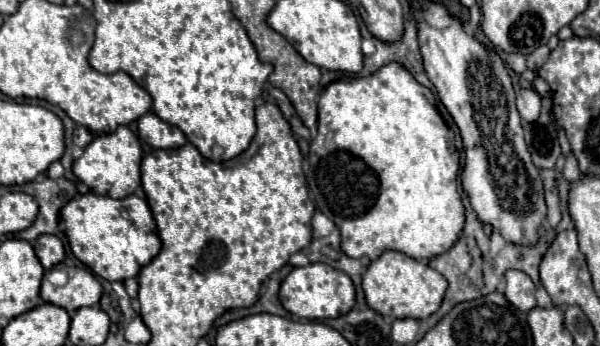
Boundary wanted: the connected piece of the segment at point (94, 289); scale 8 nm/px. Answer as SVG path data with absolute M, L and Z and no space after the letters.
M60 263L45 272L40 296L44 302L74 312L82 306L96 306L102 296L102 284L86 268L68 268Z

